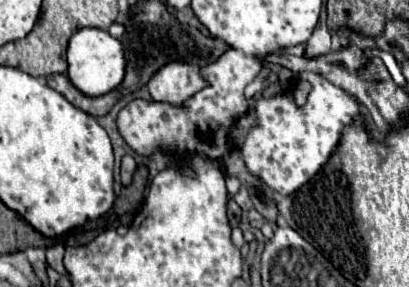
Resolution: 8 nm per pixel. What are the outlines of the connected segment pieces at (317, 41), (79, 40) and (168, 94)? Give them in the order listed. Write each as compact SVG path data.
M321 17L315 31L313 31L313 35L307 41L305 55L307 57L317 57L317 55L323 55L323 53L329 53L329 51L331 51L331 33L327 29L325 17Z
M83 27L71 37L67 49L67 63L69 63L67 75L71 83L85 95L105 95L113 91L123 81L127 67L123 45L115 37L111 37L105 29L97 27Z
M185 61L165 63L149 81L151 99L165 103L183 103L201 87L205 81L199 77L199 69Z

